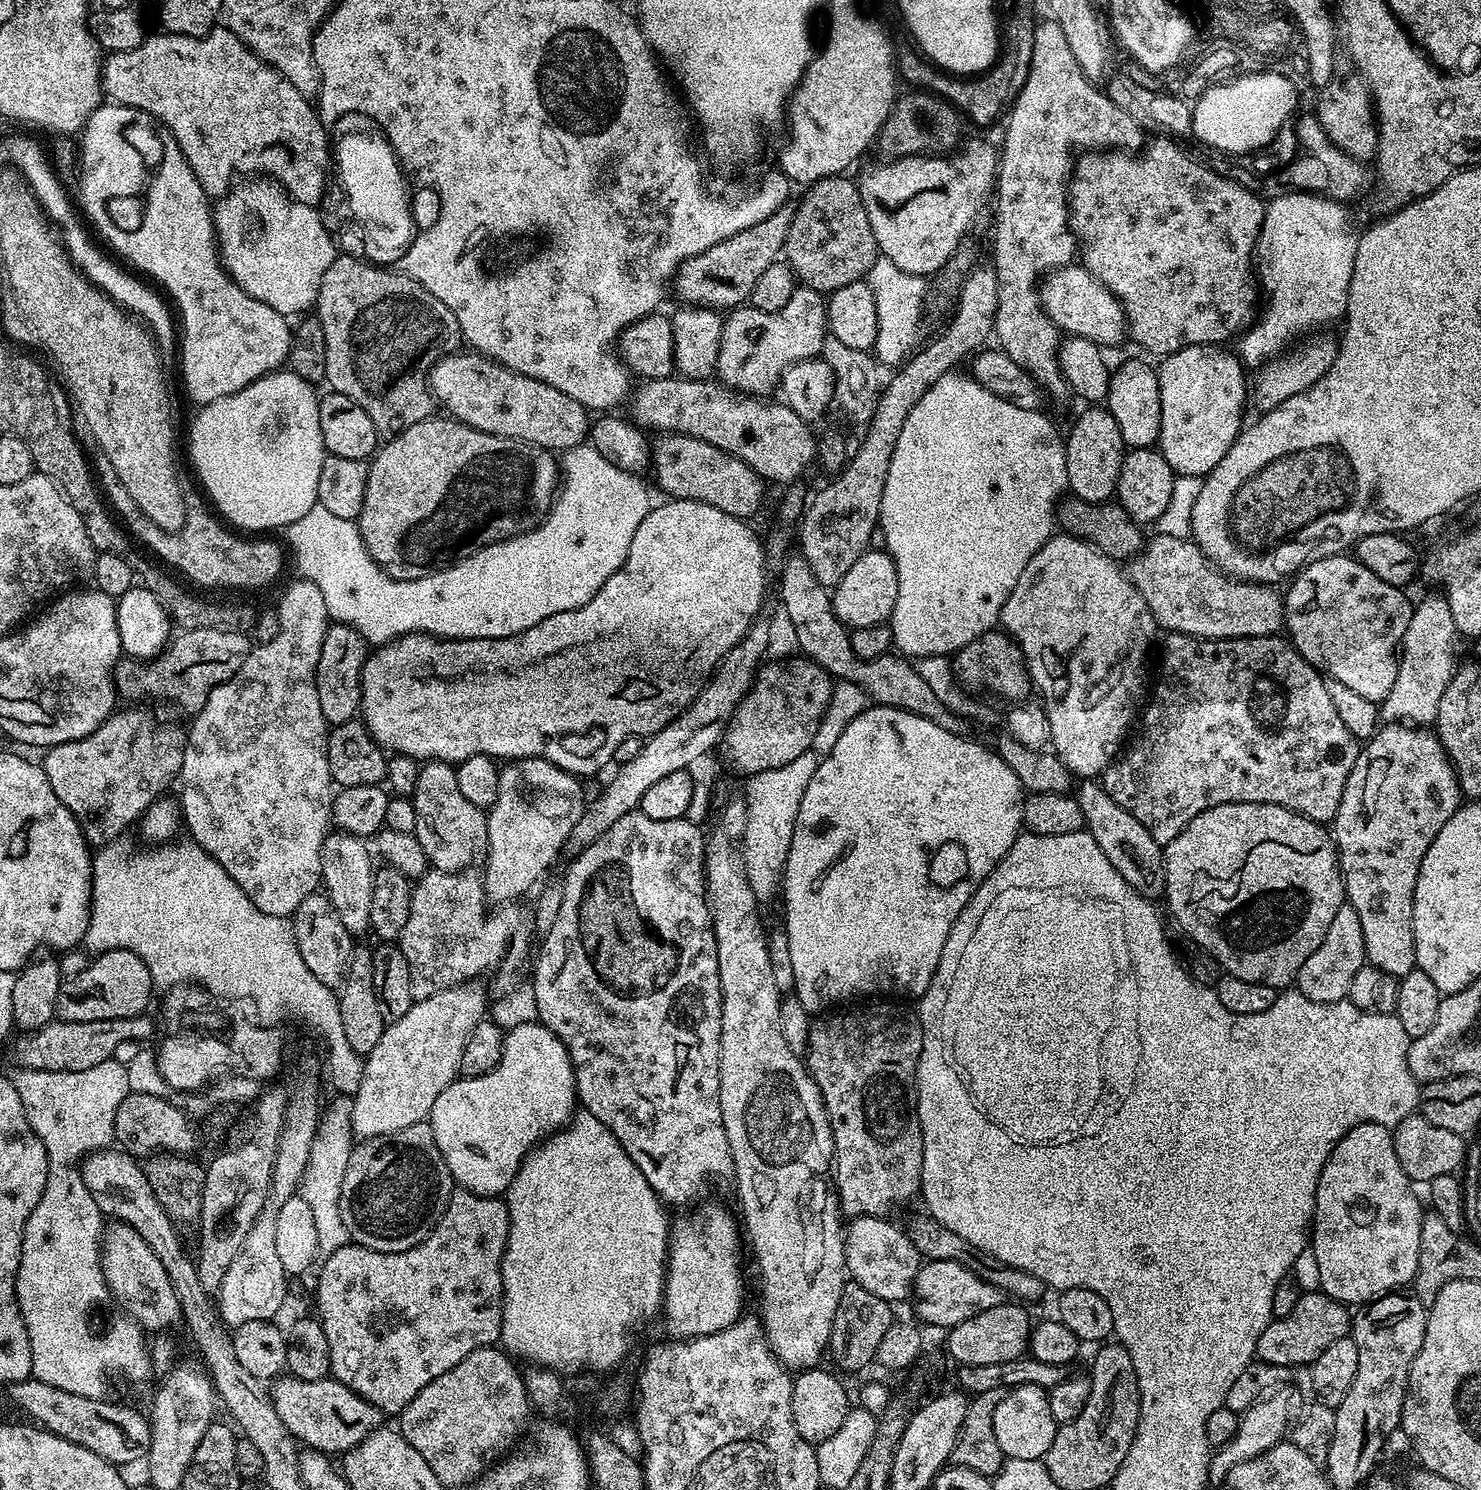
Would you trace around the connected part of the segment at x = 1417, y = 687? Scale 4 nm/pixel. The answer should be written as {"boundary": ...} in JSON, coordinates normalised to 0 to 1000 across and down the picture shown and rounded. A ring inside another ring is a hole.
{"boundary":[[[974,399],[964,400],[959,405],[957,405],[954,407],[952,420],[949,420],[948,430],[945,432],[944,455],[941,455],[939,466],[936,466],[936,468],[931,473],[932,484],[947,485],[951,487],[964,487],[969,484],[971,471],[984,448],[984,442],[983,443],[982,440],[983,430],[984,430],[984,425],[982,420],[982,412],[979,411],[978,403]]]}

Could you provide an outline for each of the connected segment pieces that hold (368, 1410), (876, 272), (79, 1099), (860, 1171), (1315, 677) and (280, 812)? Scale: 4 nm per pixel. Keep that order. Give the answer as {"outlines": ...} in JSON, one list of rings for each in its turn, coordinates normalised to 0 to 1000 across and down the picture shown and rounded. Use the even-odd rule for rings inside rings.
{"outlines":[[[[192,922],[183,930],[184,942],[188,946],[188,952],[196,964],[203,970],[219,976],[233,976],[257,958],[258,948],[247,938],[239,936],[231,928],[223,925],[207,928],[196,922]]],[[[593,173],[586,183],[585,190],[587,195],[590,195],[590,205],[593,205],[593,227],[590,238],[595,245],[607,245],[622,230],[621,214],[624,212],[627,189],[623,185],[612,184],[612,181],[606,181],[604,176]]],[[[74,711],[66,713],[66,715],[61,715],[61,718],[57,719],[14,718],[11,720],[11,722],[7,723],[8,728],[12,732],[12,737],[15,737],[15,745],[23,761],[28,766],[32,781],[31,799],[18,820],[14,852],[11,856],[11,873],[14,875],[19,896],[20,921],[24,926],[32,928],[33,930],[39,930],[39,933],[47,933],[47,936],[55,936],[55,938],[70,940],[74,936],[73,923],[78,921],[86,926],[97,926],[103,923],[101,902],[98,892],[91,886],[83,885],[68,897],[62,894],[62,880],[74,870],[68,849],[68,836],[70,832],[72,817],[66,807],[63,807],[61,799],[58,799],[58,793],[52,783],[61,773],[67,773],[76,767],[78,748],[87,734],[85,714]]],[[[589,672],[587,677],[578,677],[576,679],[567,679],[565,682],[556,681],[549,684],[546,689],[546,703],[544,704],[544,716],[548,726],[555,734],[556,744],[562,759],[562,775],[563,777],[563,797],[564,804],[567,807],[567,813],[571,817],[579,816],[602,817],[604,811],[613,808],[621,803],[621,791],[623,791],[623,780],[624,779],[624,762],[621,758],[621,751],[619,744],[619,716],[623,707],[623,689],[621,681],[618,679],[612,679],[607,677],[605,672]]],[[[792,424],[787,426],[785,430],[786,438],[783,440],[783,457],[781,459],[780,457],[779,464],[772,476],[772,489],[770,490],[770,495],[765,498],[764,503],[752,510],[744,519],[744,526],[749,536],[752,536],[752,538],[755,538],[758,544],[763,544],[763,546],[766,546],[766,549],[768,549],[768,552],[771,552],[771,554],[774,554],[774,557],[777,557],[777,560],[779,560],[779,562],[785,568],[795,562],[797,558],[804,550],[809,549],[812,544],[817,544],[820,541],[825,541],[831,538],[849,538],[868,541],[868,544],[874,544],[893,554],[901,550],[903,546],[903,538],[906,538],[906,530],[909,530],[909,522],[912,522],[912,517],[914,517],[914,511],[917,509],[919,500],[914,495],[914,493],[909,490],[903,477],[901,477],[898,463],[895,463],[894,460],[895,454],[889,451],[886,446],[883,446],[875,438],[872,432],[864,426],[836,428],[833,430],[812,430]]],[[[200,388],[200,390],[192,396],[189,400],[189,406],[188,406],[189,412],[189,419],[188,420],[188,426],[182,431],[171,434],[169,439],[166,442],[166,444],[163,444],[163,447],[161,450],[161,452],[158,452],[158,455],[155,455],[153,458],[150,458],[144,463],[142,463],[142,466],[139,468],[139,474],[136,477],[132,479],[130,489],[128,488],[126,491],[126,499],[124,501],[124,508],[123,509],[123,514],[122,515],[122,520],[120,521],[120,529],[122,526],[122,534],[120,534],[120,539],[123,543],[123,553],[126,556],[126,560],[132,564],[134,568],[136,568],[136,570],[139,570],[143,574],[146,578],[153,584],[153,587],[155,587],[155,589],[158,589],[158,592],[161,592],[161,595],[163,595],[163,597],[166,600],[166,603],[169,603],[169,605],[172,605],[172,608],[174,608],[174,611],[177,611],[183,615],[194,615],[196,615],[201,611],[201,608],[208,601],[213,599],[217,595],[217,591],[217,570],[219,570],[219,563],[221,561],[223,554],[224,553],[224,538],[226,536],[226,524],[223,519],[223,511],[221,511],[221,492],[223,487],[220,485],[220,482],[217,479],[217,473],[215,471],[215,463],[213,462],[213,448],[215,447],[215,439],[217,439],[217,428],[220,428],[220,423],[223,418],[223,414],[220,409],[220,401],[217,401],[217,396],[215,396],[215,393],[212,393],[212,391],[207,388]]]]}

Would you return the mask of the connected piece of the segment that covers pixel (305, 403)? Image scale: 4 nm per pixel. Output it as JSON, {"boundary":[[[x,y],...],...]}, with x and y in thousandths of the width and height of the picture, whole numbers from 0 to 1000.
{"boundary":[[[187,248],[182,250],[181,252],[172,255],[171,258],[167,258],[163,262],[161,262],[157,266],[151,266],[144,270],[137,272],[134,274],[135,277],[130,282],[130,288],[127,290],[127,302],[126,303],[130,305],[130,311],[132,313],[132,319],[138,324],[137,330],[140,330],[140,335],[146,338],[145,343],[151,347],[155,352],[159,353],[160,355],[168,354],[168,358],[178,358],[180,354],[194,355],[195,352],[201,350],[201,348],[204,348],[204,345],[207,345],[207,342],[209,342],[214,338],[213,332],[215,332],[215,318],[217,318],[217,310],[219,307],[219,297],[217,297],[217,286],[216,285],[216,266],[214,261],[209,256],[205,255],[201,251],[199,251],[196,248]]]}

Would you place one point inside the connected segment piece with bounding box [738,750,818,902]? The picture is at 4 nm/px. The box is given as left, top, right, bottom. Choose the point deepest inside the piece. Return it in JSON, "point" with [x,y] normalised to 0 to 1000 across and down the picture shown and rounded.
{"point":[521,538]}

